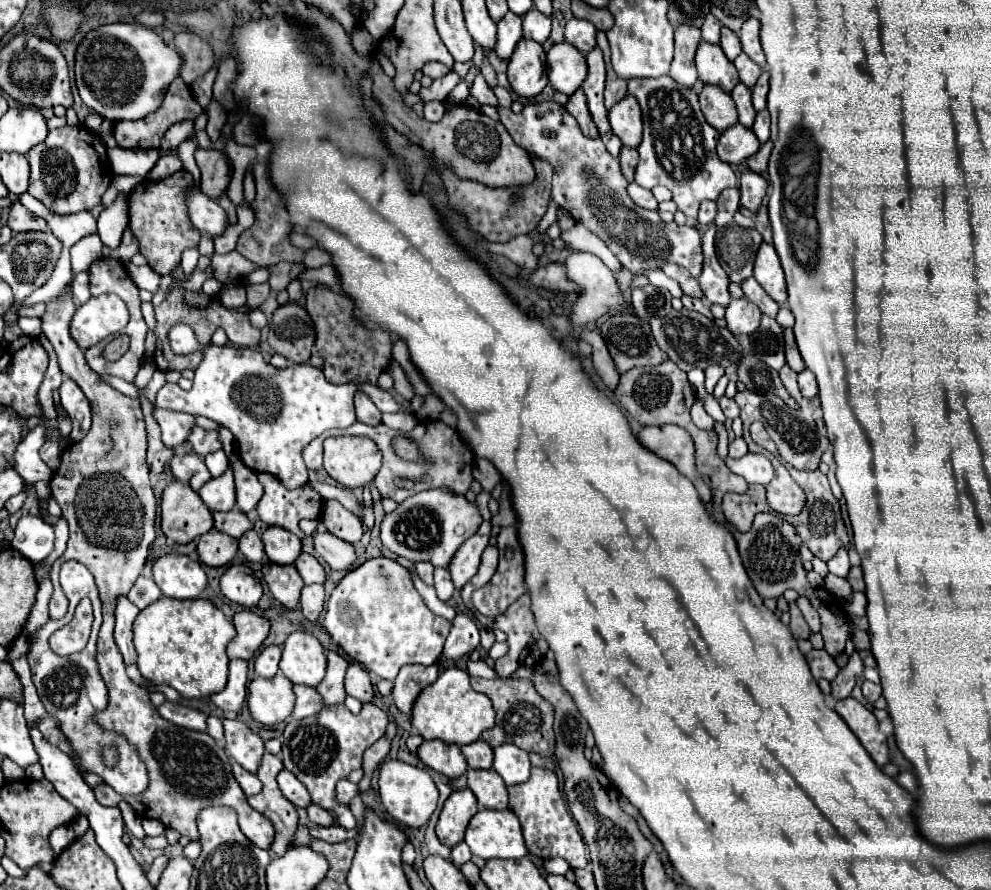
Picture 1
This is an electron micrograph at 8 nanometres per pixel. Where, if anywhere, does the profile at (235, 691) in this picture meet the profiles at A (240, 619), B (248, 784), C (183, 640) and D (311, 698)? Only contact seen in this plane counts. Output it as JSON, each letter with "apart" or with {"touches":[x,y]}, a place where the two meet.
{"A":{"touches":[239,658]},"B":"apart","C":{"touches":[226,681]},"D":"apart"}

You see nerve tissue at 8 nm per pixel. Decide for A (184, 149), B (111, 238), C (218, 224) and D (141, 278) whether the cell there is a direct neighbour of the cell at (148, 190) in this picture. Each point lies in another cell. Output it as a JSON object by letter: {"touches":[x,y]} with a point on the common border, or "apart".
{"A":{"touches":[190,174]},"B":{"touches":[128,210]},"C":{"touches":[188,211]},"D":{"touches":[154,269]}}

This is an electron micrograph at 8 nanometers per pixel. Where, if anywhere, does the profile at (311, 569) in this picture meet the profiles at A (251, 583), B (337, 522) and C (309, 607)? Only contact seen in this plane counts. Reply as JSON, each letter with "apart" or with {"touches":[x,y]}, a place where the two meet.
{"A":"apart","B":"apart","C":{"touches":[313,583]}}

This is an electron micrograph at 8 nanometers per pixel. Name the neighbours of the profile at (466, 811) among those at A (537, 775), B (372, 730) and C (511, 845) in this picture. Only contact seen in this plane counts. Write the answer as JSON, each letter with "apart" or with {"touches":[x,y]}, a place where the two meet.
{"A":"apart","B":"apart","C":{"touches":[469,822]}}

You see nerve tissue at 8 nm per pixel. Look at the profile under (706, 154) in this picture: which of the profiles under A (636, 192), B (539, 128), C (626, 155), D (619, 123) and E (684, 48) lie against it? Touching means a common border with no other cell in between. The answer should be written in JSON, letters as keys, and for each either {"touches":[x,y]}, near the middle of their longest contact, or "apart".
{"A":{"touches":[642,186]},"B":{"touches":[694,227]},"C":{"touches":[636,165]},"D":{"touches":[641,116]},"E":{"touches":[680,83]}}

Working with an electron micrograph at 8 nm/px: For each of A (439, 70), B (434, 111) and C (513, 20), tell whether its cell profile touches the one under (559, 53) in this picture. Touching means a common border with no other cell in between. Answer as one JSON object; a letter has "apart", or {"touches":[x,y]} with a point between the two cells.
{"A":"apart","B":"apart","C":"apart"}

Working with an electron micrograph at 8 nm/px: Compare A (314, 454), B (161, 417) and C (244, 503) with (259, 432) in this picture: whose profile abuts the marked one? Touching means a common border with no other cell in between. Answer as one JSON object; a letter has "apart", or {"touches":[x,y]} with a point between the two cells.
{"A":{"touches":[304,448]},"B":{"touches":[174,410]},"C":{"touches":[248,466]}}

